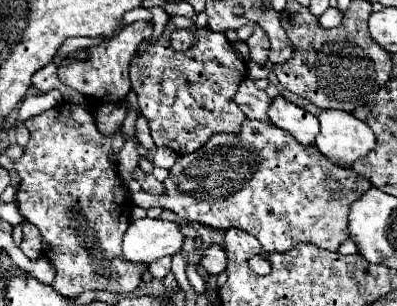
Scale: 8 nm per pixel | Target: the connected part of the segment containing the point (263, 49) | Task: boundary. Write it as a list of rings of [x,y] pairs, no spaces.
[[[255,27],[255,33],[247,41],[251,61],[265,65],[267,63],[267,37],[261,33],[261,27]]]

